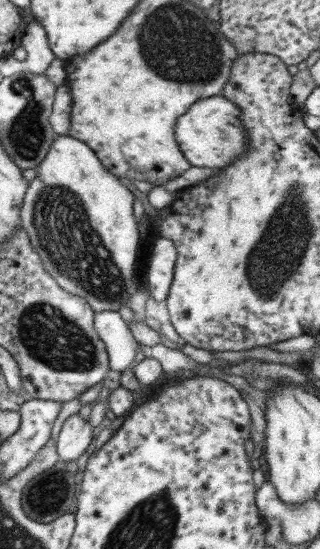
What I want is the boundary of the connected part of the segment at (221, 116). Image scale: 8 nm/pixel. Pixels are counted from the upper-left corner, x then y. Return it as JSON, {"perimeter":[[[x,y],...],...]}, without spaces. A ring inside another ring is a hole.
{"perimeter":[[[222,94],[198,99],[192,105],[192,111],[176,121],[176,142],[180,143],[184,157],[193,167],[200,168],[222,169],[234,164],[238,157],[250,149],[248,132],[244,131],[244,124],[239,117],[240,108]]]}

